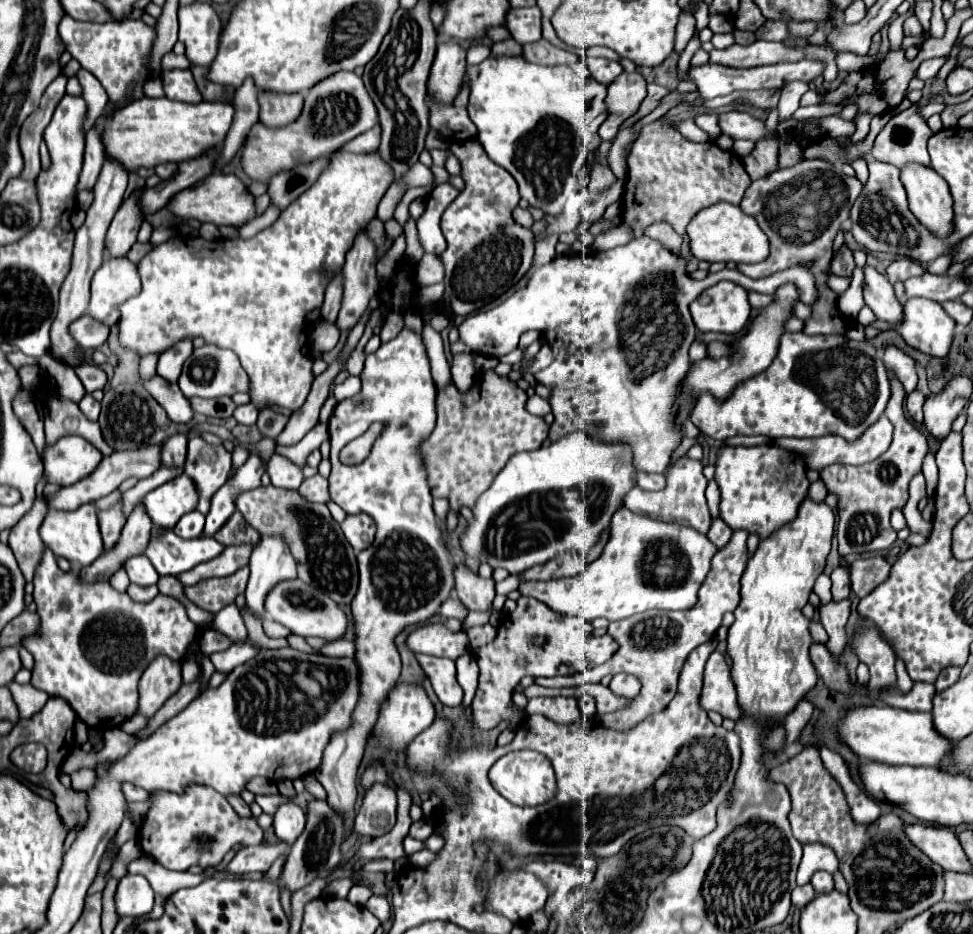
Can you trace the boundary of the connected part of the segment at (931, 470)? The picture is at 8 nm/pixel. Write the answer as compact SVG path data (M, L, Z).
M930 448L926 452L926 456L924 456L922 472L926 476L926 492L928 492L928 498L932 498L934 496L934 486L938 482L938 468L936 468L936 462L934 462L934 452Z

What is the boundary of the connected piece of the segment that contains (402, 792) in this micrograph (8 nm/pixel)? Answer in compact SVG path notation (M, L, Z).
M398 788L396 790L398 794L398 818L396 818L396 824L390 832L378 836L378 838L372 838L368 842L364 842L354 858L362 860L376 860L376 858L388 858L388 860L398 860L398 858L404 858L404 848L402 848L402 840L408 836L408 830L410 830L410 806L412 806L412 796L406 788Z

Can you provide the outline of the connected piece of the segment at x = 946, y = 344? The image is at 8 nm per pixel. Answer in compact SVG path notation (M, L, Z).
M908 298L904 302L904 320L900 320L900 323L891 324L877 320L870 326L880 330L894 330L906 340L908 346L912 346L912 348L916 348L924 354L944 358L948 354L948 348L950 348L950 342L952 342L954 324L956 322L944 312L944 308L938 302L932 302L928 298Z

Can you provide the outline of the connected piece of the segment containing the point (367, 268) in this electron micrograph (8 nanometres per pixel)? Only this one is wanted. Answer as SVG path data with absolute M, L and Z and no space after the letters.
M364 230L358 234L352 248L346 252L346 262L344 262L344 268L340 270L340 276L342 276L342 284L344 284L344 300L342 300L342 308L340 308L336 326L338 326L340 332L346 332L346 330L352 330L358 324L362 314L368 310L370 298L378 292L376 246L372 244L372 240L366 236Z

